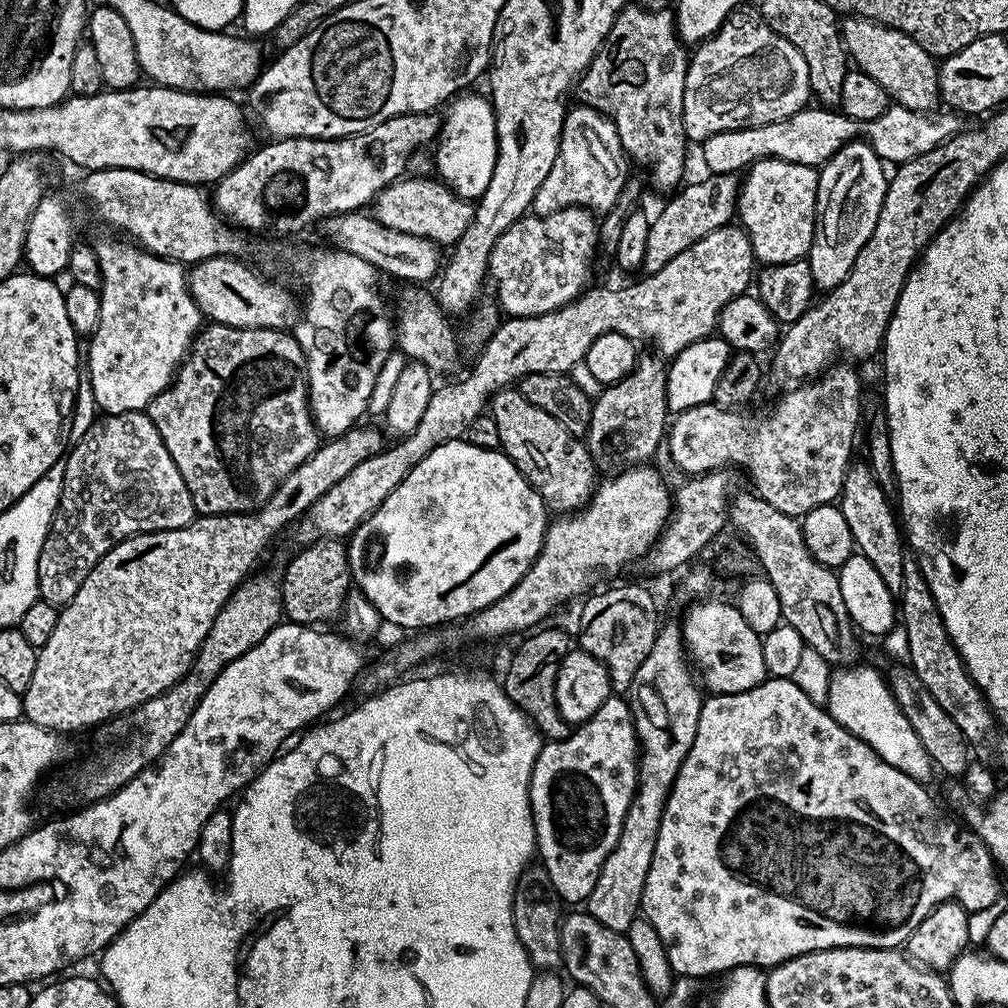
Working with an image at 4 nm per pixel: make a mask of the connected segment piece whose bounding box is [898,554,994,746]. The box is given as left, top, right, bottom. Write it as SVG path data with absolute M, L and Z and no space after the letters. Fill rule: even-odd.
M906 554L903 558L903 590L898 594L898 612L901 625L908 635L908 664L912 672L921 679L938 706L942 707L950 718L954 718L954 726L962 730L969 745L982 743L991 734L992 724L994 728L991 708L985 702L980 688L970 679L957 648L953 646L949 632L942 622L941 612L934 602L933 592L920 569L919 561L912 554Z

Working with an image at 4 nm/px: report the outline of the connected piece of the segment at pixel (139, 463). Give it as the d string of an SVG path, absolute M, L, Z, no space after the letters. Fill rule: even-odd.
M143 411L101 415L90 426L90 430L86 430L82 439L71 445L64 460L60 504L56 507L46 542L42 542L42 554L38 558L40 599L57 606L69 604L74 594L78 594L78 586L82 586L92 567L115 544L129 540L139 532L181 528L191 524L196 515L190 490L186 490L186 482L182 474L178 474L178 466L174 466L174 458L170 458L170 450L166 450L158 430L154 430L154 422L150 422Z

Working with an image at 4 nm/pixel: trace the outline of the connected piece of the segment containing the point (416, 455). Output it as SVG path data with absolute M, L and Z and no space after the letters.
M735 223L726 224L724 227L706 234L690 250L682 250L662 270L645 275L645 280L640 280L637 284L628 284L625 288L595 288L589 287L584 295L579 296L574 302L562 306L556 312L547 312L541 316L513 316L504 318L504 321L497 323L491 329L488 341L484 344L484 349L480 352L480 357L476 360L476 365L468 372L468 377L461 384L444 384L433 391L430 402L426 402L426 411L422 413L422 419L418 426L409 436L399 439L396 445L385 447L384 450L375 456L369 456L364 461L354 466L354 470L335 482L326 494L318 498L315 505L309 508L299 521L300 544L307 546L316 540L327 540L329 538L348 538L355 532L356 527L372 513L375 508L382 506L382 502L393 492L401 482L410 474L410 470L430 450L442 446L451 440L459 440L468 431L468 427L489 407L492 395L499 389L515 385L527 372L562 372L571 373L575 364L579 365L584 359L586 350L598 338L607 332L617 332L626 338L637 342L649 340L653 344L655 351L661 357L671 358L678 355L686 346L690 346L699 340L713 335L717 331L720 311L735 296L743 296L749 291L748 283L753 283L754 257L752 254L752 243L748 233L743 227Z

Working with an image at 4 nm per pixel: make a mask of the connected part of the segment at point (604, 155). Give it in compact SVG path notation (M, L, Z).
M576 106L573 112L571 109L564 117L558 158L554 158L554 166L550 166L546 182L538 186L538 194L532 203L535 215L548 216L562 208L577 206L609 210L615 206L626 179L626 172L620 165L620 159L625 156L618 130L610 117L603 116L597 108Z

